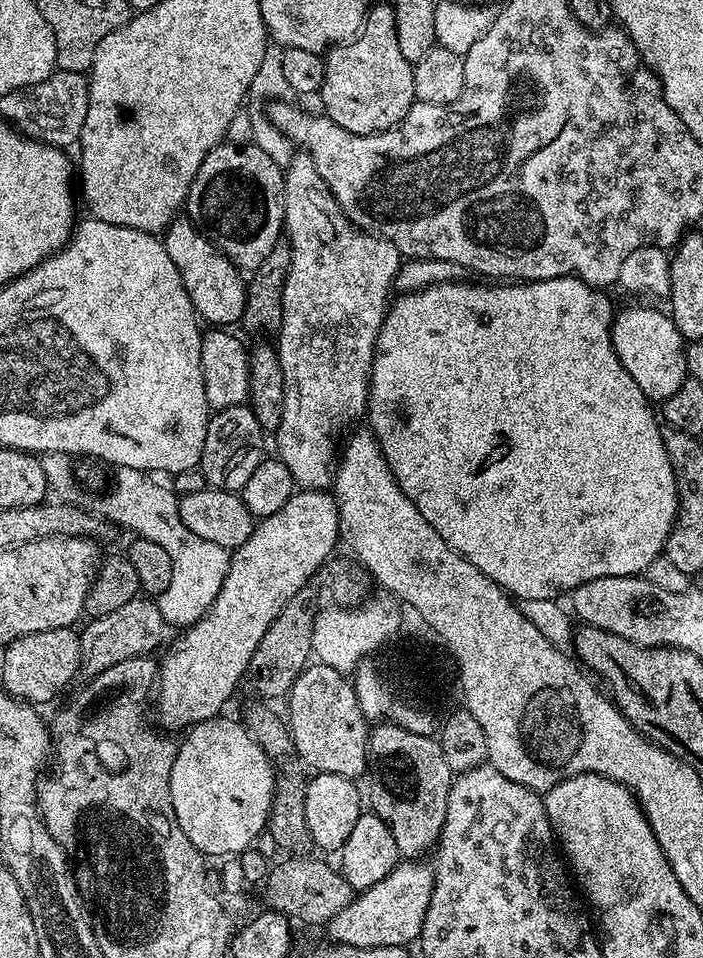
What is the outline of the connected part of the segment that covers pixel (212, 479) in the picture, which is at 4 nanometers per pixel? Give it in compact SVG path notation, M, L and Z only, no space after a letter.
M247 405L228 407L209 417L206 440L201 443L199 470L211 488L237 493L254 474L254 469L264 459L262 453L264 431Z

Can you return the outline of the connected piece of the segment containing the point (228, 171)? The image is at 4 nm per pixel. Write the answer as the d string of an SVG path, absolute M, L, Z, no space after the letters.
M221 142L194 174L186 216L222 255L241 270L253 270L269 257L284 232L284 173L256 144Z

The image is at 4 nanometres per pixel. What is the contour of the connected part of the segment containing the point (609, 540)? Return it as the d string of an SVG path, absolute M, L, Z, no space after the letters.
M563 276L562 278L550 278L549 280L530 280L527 282L476 282L480 284L468 284L469 282L453 282L451 284L431 284L428 288L423 288L421 292L405 292L397 295L391 301L388 313L384 316L382 330L378 334L376 343L376 353L372 363L372 378L368 382L368 416L367 427L370 429L376 441L380 443L382 454L398 486L400 492L414 502L418 514L442 534L442 538L458 554L462 554L486 578L490 578L496 585L504 589L509 596L517 601L533 600L534 598L550 598L551 600L563 597L571 593L573 589L582 586L583 583L592 579L606 578L607 576L637 576L647 573L648 567L656 560L661 559L664 551L664 543L668 540L668 535L672 533L672 523L676 521L676 507L678 506L678 494L676 493L676 483L674 482L674 470L670 466L670 458L666 454L666 446L662 442L661 421L652 413L653 405L638 390L638 385L634 383L634 378L626 374L622 362L612 345L612 321L614 319L614 307L607 300L605 293L599 288L591 288L586 282L582 282L576 276Z

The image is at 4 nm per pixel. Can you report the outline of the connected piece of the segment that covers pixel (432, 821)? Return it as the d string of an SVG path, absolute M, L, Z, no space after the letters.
M380 722L371 729L368 738L368 770L366 773L366 781L368 780L368 792L366 788L366 796L372 799L371 811L378 818L382 818L382 822L386 822L386 826L390 830L390 834L394 834L394 842L398 846L401 857L404 860L418 860L428 855L437 847L440 831L442 826L446 822L446 802L450 798L450 790L452 789L452 781L454 779L454 773L450 770L450 766L446 766L446 757L442 754L442 746L439 739L432 736L423 736L422 734L414 734L410 730L401 728L399 724L395 722Z

